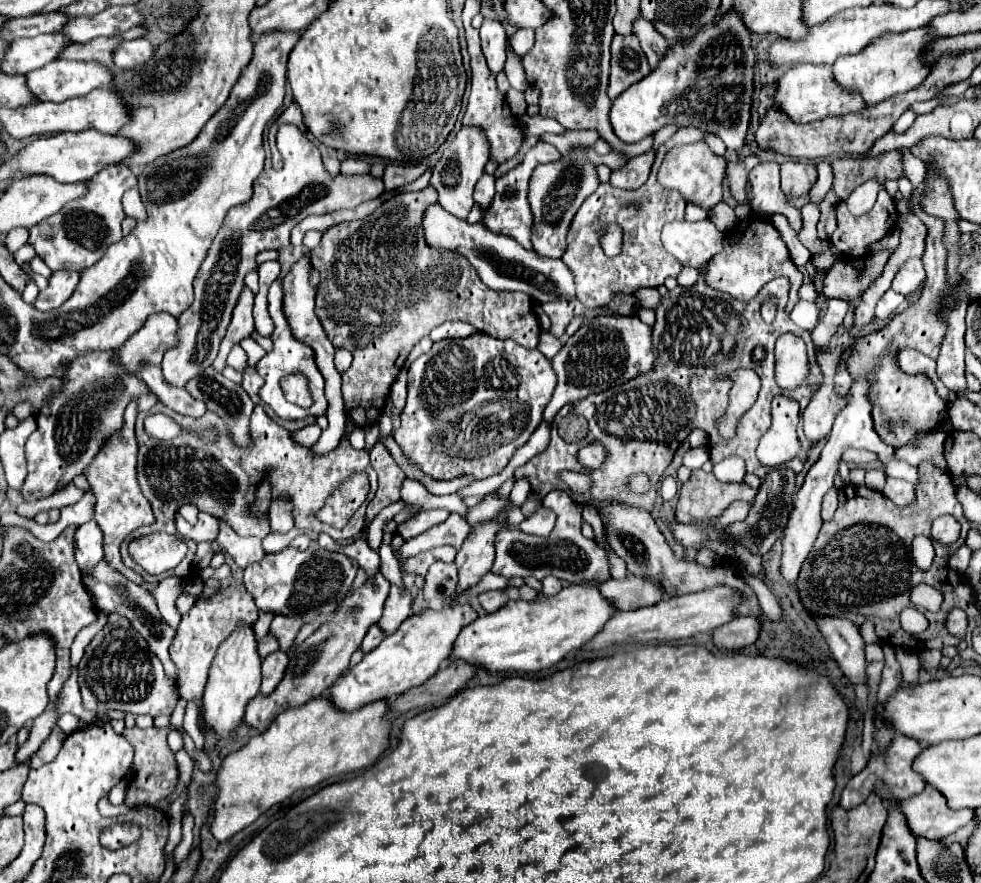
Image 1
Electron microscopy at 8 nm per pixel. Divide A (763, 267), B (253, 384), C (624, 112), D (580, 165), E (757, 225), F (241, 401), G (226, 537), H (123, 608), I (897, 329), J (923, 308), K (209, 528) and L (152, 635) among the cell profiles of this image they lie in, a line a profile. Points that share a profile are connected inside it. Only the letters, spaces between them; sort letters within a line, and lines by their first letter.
A E
B
C
D
F
G
H L
I J
K

